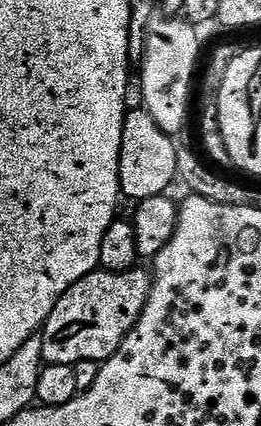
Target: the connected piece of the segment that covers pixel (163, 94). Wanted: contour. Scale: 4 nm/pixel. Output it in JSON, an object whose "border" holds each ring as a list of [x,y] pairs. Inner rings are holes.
{"border":[[[155,17],[148,25],[147,51],[144,53],[142,106],[166,135],[179,137],[191,107],[191,82],[199,63],[199,35],[196,24],[183,17]]]}

